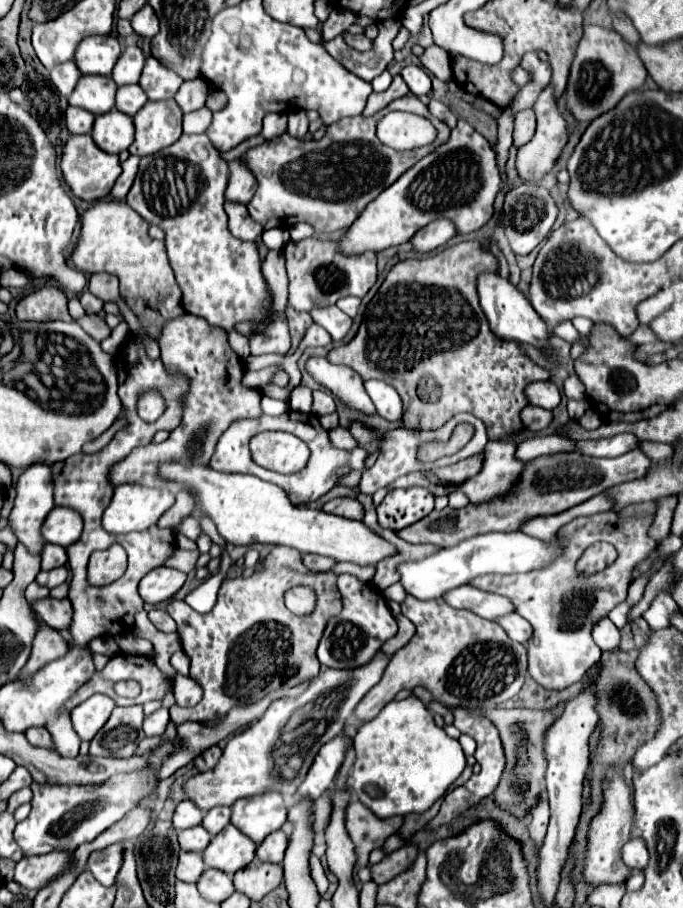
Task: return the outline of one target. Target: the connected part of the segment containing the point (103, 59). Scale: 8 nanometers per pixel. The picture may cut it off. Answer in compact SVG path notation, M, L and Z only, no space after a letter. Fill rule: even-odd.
M89 36L81 40L75 52L75 64L81 74L109 76L121 54L119 42L113 36Z

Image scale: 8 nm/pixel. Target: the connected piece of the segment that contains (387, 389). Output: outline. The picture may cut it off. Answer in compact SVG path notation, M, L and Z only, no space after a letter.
M367 380L365 388L381 418L385 418L389 422L401 420L401 414L403 414L401 398L393 386L389 386L387 382L379 382L379 380Z

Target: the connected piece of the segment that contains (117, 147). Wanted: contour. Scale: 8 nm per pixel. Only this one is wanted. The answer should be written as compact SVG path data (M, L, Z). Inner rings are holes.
M113 108L113 112L105 112L95 118L91 136L101 150L119 154L133 144L133 120Z

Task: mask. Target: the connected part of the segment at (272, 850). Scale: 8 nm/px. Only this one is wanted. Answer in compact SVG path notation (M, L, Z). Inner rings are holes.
M277 830L269 834L259 846L257 846L257 858L263 862L283 862L283 854L287 848L287 836L283 830Z

